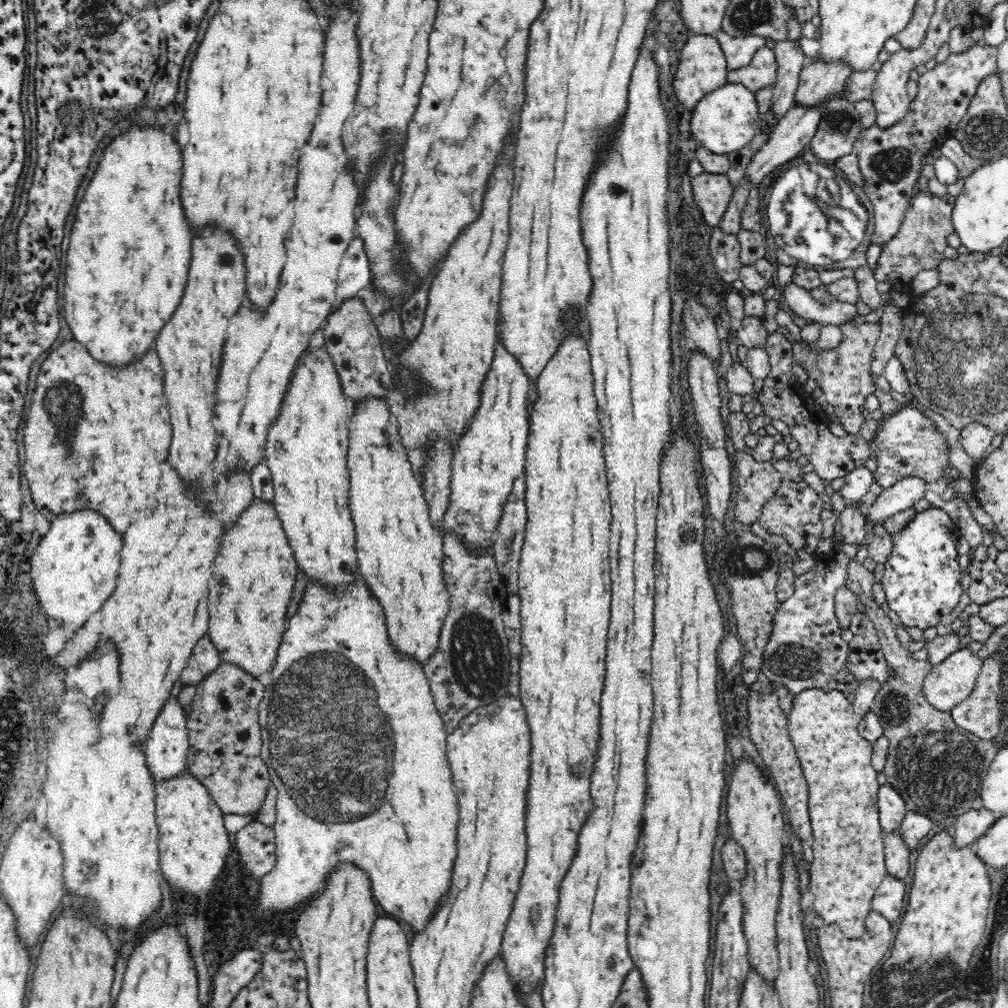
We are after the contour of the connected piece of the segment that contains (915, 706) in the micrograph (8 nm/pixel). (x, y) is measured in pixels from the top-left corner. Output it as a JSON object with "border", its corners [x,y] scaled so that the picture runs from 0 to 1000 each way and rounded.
{"border":[[[843,558],[838,581],[848,587],[858,601],[858,608],[871,626],[874,646],[882,661],[881,676],[875,679],[864,701],[865,707],[872,711],[876,730],[882,735],[877,764],[881,778],[893,786],[900,805],[923,811],[928,817],[940,817],[944,811],[972,802],[972,794],[968,792],[991,741],[952,722],[943,707],[931,705],[919,695],[917,675],[925,659],[904,652],[905,643],[891,636],[888,613],[877,608],[866,594],[867,568],[854,559]]]}

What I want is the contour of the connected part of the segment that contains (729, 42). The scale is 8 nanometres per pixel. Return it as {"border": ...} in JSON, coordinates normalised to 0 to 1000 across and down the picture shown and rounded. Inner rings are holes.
{"border":[[[714,30],[708,37],[713,42],[723,69],[742,65],[748,56],[749,50],[760,46],[760,38],[754,36],[728,38]]]}

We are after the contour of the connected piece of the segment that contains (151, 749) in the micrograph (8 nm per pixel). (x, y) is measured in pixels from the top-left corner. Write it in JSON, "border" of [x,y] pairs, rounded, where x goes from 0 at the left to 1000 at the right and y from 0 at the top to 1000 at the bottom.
{"border":[[[169,690],[166,698],[161,702],[149,723],[142,745],[145,760],[150,766],[153,776],[167,774],[167,772],[173,772],[173,770],[181,768],[186,762],[188,742],[188,724],[185,707],[183,707],[177,692]]]}

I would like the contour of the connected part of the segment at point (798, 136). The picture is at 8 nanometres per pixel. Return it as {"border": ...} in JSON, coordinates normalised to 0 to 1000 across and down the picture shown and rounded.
{"border":[[[838,87],[835,91],[831,91],[831,93],[827,93],[823,99],[815,99],[813,103],[810,103],[810,105],[795,105],[795,103],[788,103],[782,111],[771,121],[768,129],[766,129],[766,133],[763,134],[763,138],[760,140],[760,143],[746,155],[744,161],[741,163],[742,167],[740,168],[739,175],[743,177],[743,180],[747,183],[748,186],[754,185],[756,183],[756,179],[758,179],[758,175],[762,175],[770,165],[774,163],[779,163],[783,159],[786,159],[791,153],[794,153],[798,147],[800,147],[800,143],[805,141],[806,136],[809,134],[812,122],[813,121],[817,106],[825,99],[825,98],[837,98],[839,95]]]}

